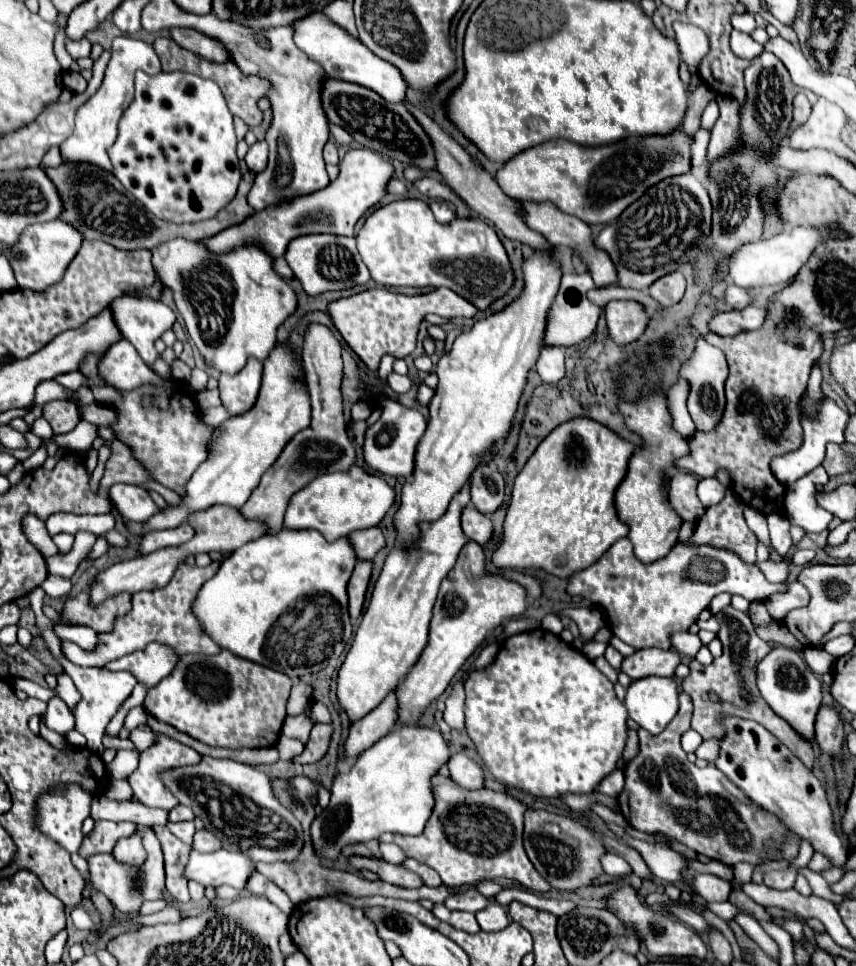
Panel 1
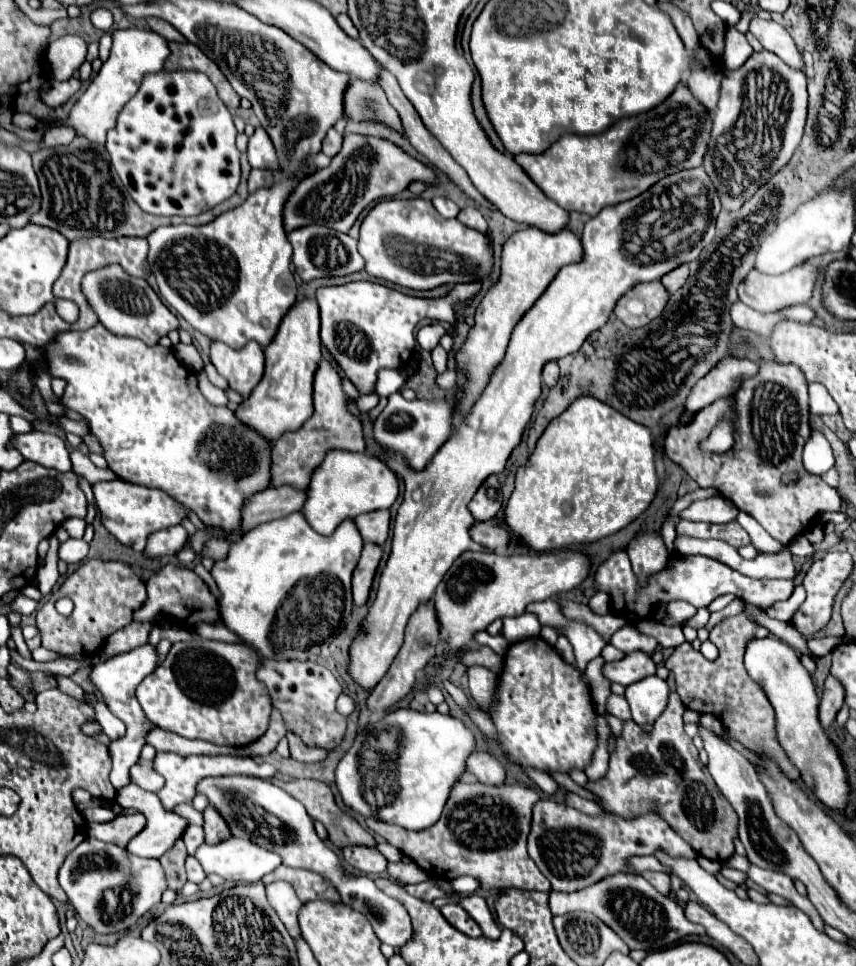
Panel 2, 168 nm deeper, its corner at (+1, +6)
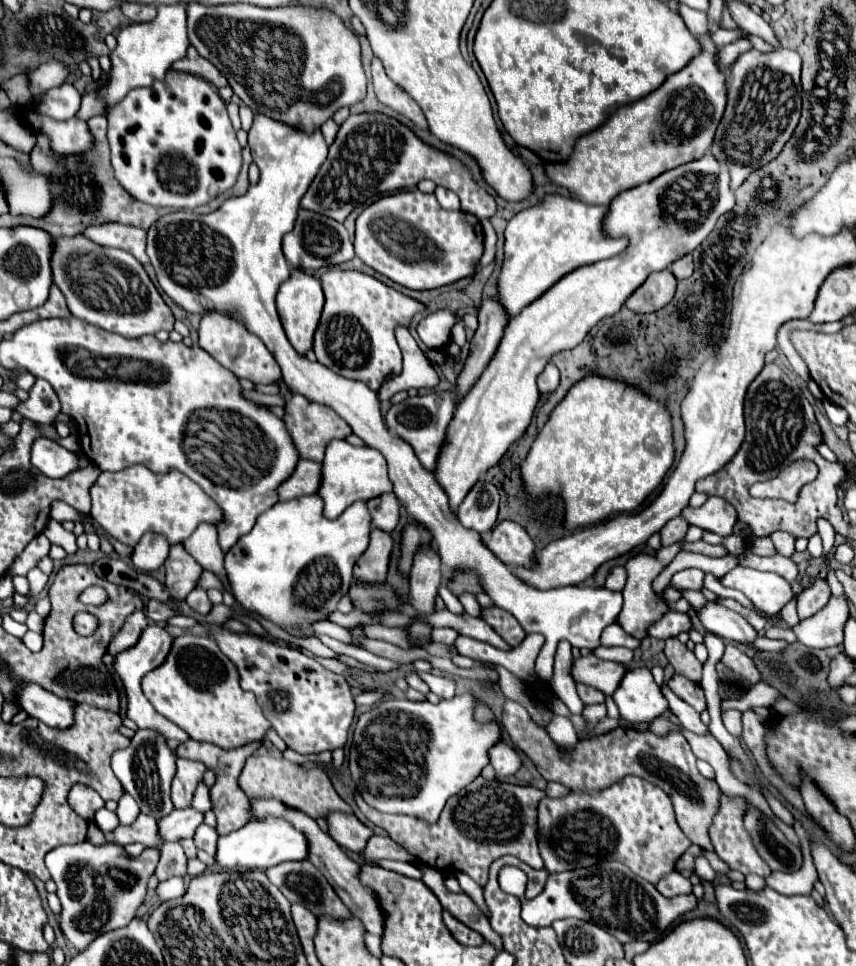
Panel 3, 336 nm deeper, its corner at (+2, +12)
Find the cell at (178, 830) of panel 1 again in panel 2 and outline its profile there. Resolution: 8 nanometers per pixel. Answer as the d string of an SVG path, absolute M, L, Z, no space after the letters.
M189 824L187 830L183 832L183 842L187 846L187 852L193 854L197 850L197 846L201 846L205 840L203 840L203 828L201 826L195 826L195 824Z

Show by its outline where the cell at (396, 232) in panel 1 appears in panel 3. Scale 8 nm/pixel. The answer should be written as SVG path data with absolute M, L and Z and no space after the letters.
M420 190L382 196L356 218L356 256L410 290L432 290L474 276L484 252L482 242L482 226L474 214L444 210L434 194Z

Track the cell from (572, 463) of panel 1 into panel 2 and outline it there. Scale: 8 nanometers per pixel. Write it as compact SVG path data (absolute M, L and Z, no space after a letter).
M577 398L559 418L547 426L529 460L519 466L515 490L505 508L507 526L535 552L553 552L591 544L631 524L655 498L657 472L651 430L631 422L597 398Z

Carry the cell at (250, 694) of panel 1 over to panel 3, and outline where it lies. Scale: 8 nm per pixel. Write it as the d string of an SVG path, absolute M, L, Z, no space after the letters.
M184 634L176 638L166 662L144 676L142 688L154 708L186 730L190 738L216 744L222 750L258 742L270 728L254 694L240 688L236 666L208 636Z

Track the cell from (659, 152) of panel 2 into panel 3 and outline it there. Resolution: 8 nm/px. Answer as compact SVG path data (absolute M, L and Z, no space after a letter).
M712 34L696 36L700 54L646 98L618 108L604 126L578 138L574 154L564 164L546 166L548 176L568 188L578 200L608 206L620 192L650 182L680 164L702 158L726 108L728 70L718 66L718 46Z

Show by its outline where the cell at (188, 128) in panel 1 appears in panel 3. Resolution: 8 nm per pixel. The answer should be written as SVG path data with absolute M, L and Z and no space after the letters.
M170 70L164 80L154 80L152 86L148 86L148 88L134 88L132 92L128 92L128 96L124 96L108 112L108 140L110 140L110 148L112 148L112 166L114 166L116 178L120 180L120 184L134 198L138 198L138 200L142 200L146 204L152 204L152 206L170 206L170 208L176 208L176 210L192 210L196 206L208 204L218 194L222 194L224 190L228 190L228 188L232 188L236 184L236 178L238 178L240 168L242 168L242 146L236 140L236 132L234 132L234 128L230 124L230 118L228 118L228 112L226 112L226 104L222 102L218 92L214 92L210 82L202 80L200 76L186 74L186 72Z

